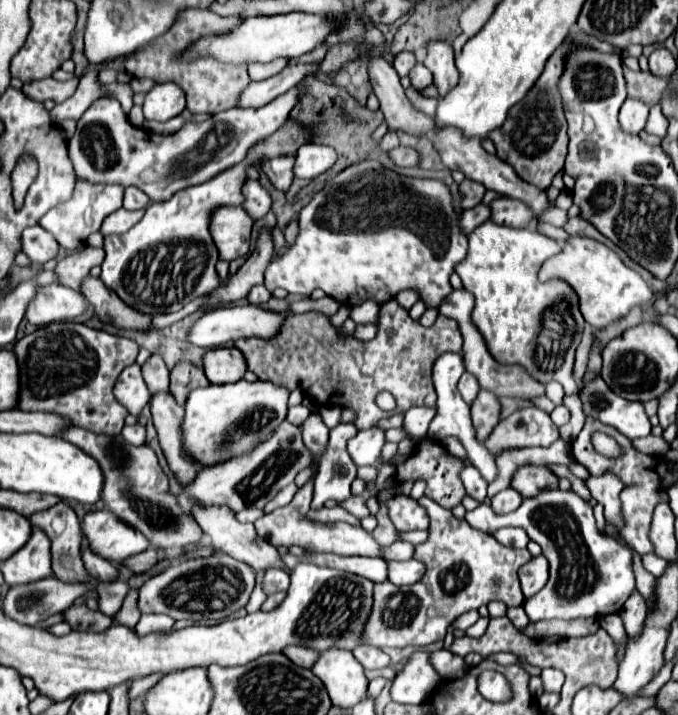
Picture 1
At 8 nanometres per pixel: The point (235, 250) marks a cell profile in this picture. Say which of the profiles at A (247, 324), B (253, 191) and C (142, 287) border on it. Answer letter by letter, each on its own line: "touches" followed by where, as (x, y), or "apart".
A: apart
B: touches (247, 214)
C: touches (210, 223)

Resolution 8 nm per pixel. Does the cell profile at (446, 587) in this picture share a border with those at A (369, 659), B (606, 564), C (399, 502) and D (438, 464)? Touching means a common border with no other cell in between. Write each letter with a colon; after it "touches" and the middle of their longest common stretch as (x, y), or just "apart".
A: touches (374, 645)
B: touches (476, 528)
C: touches (426, 513)
D: touches (437, 503)

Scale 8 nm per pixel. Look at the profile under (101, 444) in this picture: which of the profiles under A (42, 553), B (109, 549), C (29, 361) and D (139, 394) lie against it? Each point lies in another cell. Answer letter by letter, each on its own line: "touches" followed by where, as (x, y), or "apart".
A: apart
B: touches (129, 525)
C: touches (94, 432)
D: apart

